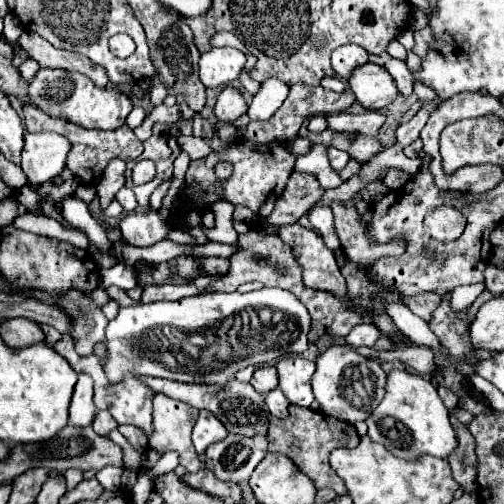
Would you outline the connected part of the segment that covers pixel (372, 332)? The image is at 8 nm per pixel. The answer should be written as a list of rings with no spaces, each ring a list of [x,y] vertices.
[[[356,325],[350,335],[346,337],[346,345],[352,347],[352,349],[358,349],[358,347],[374,347],[376,339],[380,337],[380,331],[376,329],[376,325]]]

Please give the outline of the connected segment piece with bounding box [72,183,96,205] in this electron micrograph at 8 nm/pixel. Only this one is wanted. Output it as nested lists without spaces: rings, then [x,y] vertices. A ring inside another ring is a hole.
[[[80,183],[72,195],[74,195],[74,197],[78,197],[78,199],[82,199],[86,205],[90,205],[90,203],[92,203],[92,199],[96,197],[96,191],[94,191],[94,187]]]

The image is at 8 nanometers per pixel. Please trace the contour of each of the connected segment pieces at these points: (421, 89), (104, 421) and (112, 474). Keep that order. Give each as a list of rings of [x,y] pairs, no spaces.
[[[416,85],[414,87],[414,93],[416,93],[416,97],[418,97],[418,101],[420,101],[420,105],[424,107],[424,105],[428,105],[428,103],[434,103],[434,99],[438,99],[436,97],[436,93],[432,91],[432,89],[428,89],[428,87],[424,87],[424,85]]]
[[[98,411],[98,413],[96,413],[96,419],[94,419],[94,423],[92,423],[92,429],[94,429],[98,435],[108,437],[108,433],[110,433],[112,429],[116,429],[116,427],[118,427],[118,423],[114,423],[114,417],[112,417],[108,411]]]
[[[108,465],[96,474],[96,478],[107,491],[117,491],[120,488],[122,469]]]

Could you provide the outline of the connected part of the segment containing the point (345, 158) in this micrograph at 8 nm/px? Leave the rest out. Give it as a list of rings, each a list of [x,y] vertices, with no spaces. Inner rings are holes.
[[[328,147],[328,157],[330,157],[330,167],[334,171],[340,171],[350,161],[350,155],[346,151],[336,149],[336,147]]]

